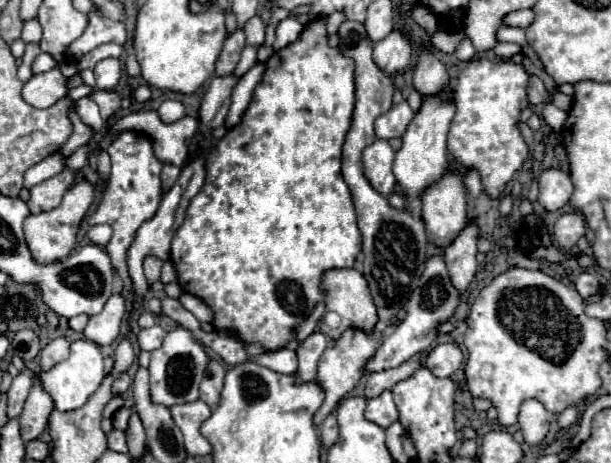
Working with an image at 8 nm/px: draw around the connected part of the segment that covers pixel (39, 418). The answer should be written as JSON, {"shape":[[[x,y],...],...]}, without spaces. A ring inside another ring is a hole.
{"shape":[[[35,384],[25,402],[25,408],[19,416],[21,440],[31,442],[31,440],[39,438],[41,432],[47,428],[47,420],[49,420],[51,412],[53,412],[51,396],[45,390],[41,390],[41,386]]]}

